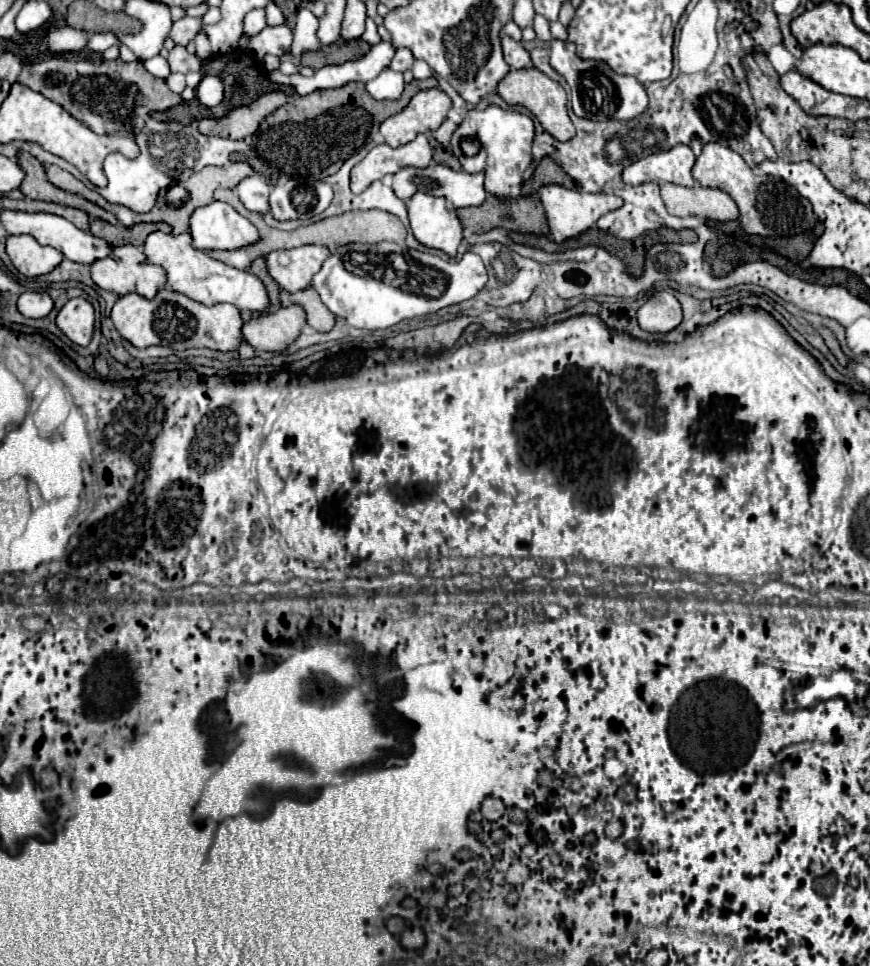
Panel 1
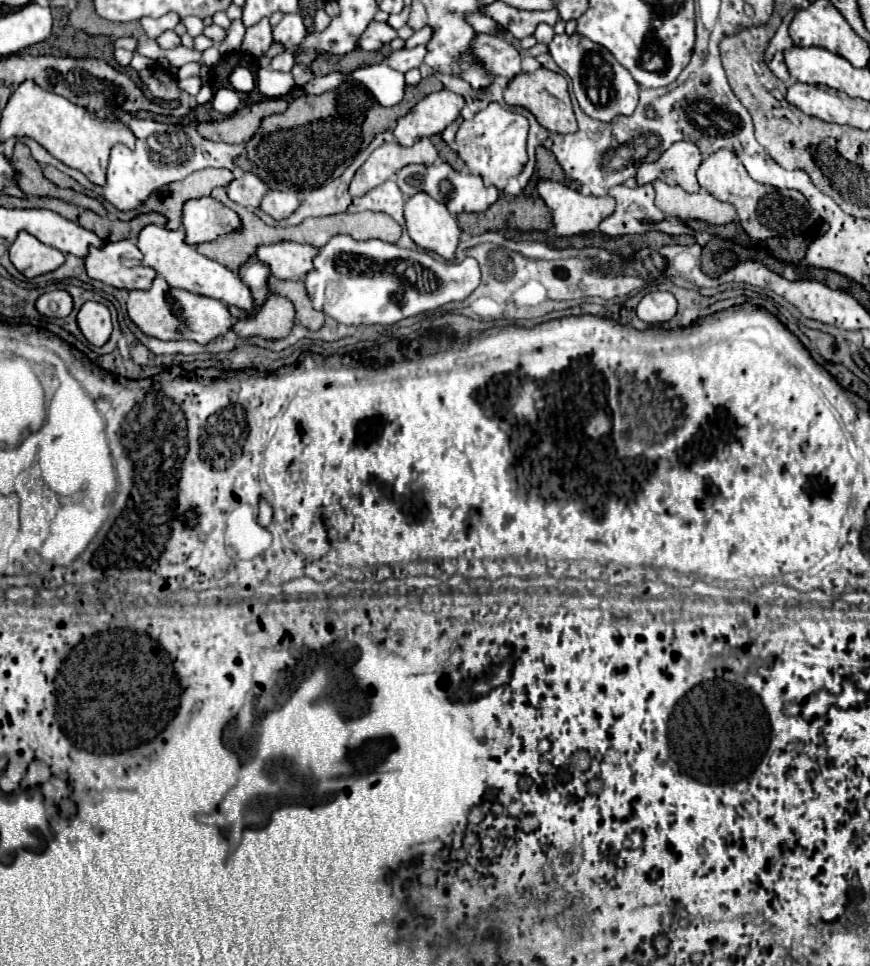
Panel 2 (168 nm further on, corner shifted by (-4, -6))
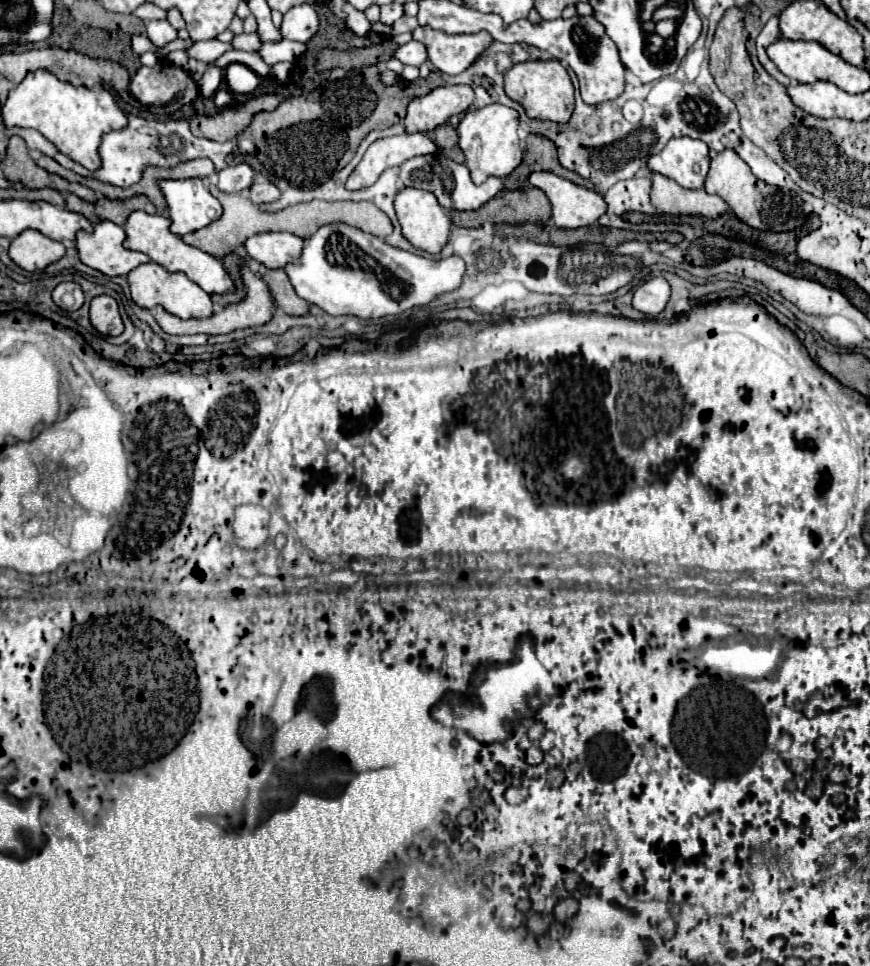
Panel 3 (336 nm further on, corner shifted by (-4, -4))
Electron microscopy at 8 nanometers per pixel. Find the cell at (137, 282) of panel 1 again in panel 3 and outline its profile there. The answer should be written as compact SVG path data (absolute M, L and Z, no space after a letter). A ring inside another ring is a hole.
M108 220L98 222L90 234L78 232L76 248L80 260L106 276L126 276L136 266L150 262L146 254L124 248L124 238L124 228Z

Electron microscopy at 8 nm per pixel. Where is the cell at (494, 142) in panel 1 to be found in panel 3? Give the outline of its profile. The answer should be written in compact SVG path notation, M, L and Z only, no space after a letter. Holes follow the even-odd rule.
M488 104L480 110L470 110L462 118L458 130L460 148L466 156L466 166L474 184L482 184L490 176L506 178L522 162L522 148L518 138L518 112L502 104Z

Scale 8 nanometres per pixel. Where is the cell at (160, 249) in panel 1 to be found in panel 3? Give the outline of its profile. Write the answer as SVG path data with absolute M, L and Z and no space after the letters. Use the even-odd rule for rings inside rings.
M132 212L130 218L124 224L124 230L126 230L126 236L128 236L124 246L128 250L148 254L152 262L160 264L162 268L166 268L170 272L184 272L192 282L196 282L208 294L236 292L236 284L230 278L230 274L226 272L224 264L218 258L214 258L214 256L210 256L210 254L206 254L206 252L202 252L198 248L192 248L192 246L184 244L182 238L178 238L176 234L170 232L170 224L172 224L172 220L168 216L162 216L162 214L150 216L146 212Z

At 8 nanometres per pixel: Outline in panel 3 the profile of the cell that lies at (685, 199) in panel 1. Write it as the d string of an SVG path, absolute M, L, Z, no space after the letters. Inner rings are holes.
M662 174L652 176L650 198L658 212L670 216L718 218L728 212L728 204L720 196L712 196L702 188L686 190Z

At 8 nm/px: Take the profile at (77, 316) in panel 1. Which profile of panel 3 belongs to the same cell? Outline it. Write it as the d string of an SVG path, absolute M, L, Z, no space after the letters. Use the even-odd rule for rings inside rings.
M96 296L90 302L90 322L102 336L118 336L124 330L118 304L110 296Z

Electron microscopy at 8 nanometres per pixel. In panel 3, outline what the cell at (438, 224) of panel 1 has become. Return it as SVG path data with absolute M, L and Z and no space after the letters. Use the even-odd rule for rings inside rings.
M404 188L396 194L394 208L396 208L398 222L402 224L402 234L414 248L420 248L420 250L430 252L430 254L438 254L448 244L452 222L432 192L416 190L416 188Z

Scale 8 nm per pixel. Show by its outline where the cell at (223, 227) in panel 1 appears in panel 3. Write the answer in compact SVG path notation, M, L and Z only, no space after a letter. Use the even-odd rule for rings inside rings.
M162 180L160 188L170 206L172 226L170 230L176 236L196 232L220 218L222 206L208 192L202 180Z

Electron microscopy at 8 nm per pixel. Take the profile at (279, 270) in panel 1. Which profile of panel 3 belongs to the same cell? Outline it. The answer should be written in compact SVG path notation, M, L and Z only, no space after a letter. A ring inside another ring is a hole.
M264 232L246 240L248 258L264 264L266 268L284 268L288 262L300 260L304 240L288 232Z

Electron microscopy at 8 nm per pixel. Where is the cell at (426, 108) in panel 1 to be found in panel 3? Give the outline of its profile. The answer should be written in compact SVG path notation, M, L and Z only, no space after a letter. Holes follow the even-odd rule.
M440 86L430 94L410 102L404 118L406 132L430 132L446 124L450 116L468 110L472 102L474 92L470 86Z

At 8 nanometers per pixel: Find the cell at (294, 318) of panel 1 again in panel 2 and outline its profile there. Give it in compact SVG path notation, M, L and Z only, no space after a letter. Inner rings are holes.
M268 294L266 302L252 316L234 322L232 330L240 338L262 336L262 338L284 338L292 328L292 302L278 294Z

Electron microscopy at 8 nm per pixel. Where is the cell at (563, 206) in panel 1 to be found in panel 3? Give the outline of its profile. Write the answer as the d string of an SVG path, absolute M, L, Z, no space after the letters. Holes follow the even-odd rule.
M532 172L530 184L540 188L552 206L551 220L562 230L594 224L606 210L604 198L552 172Z

